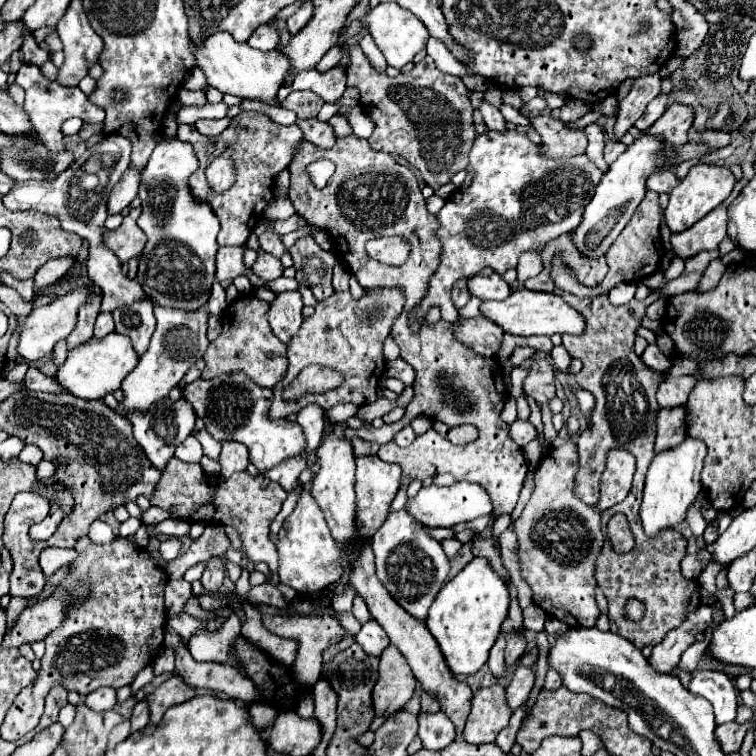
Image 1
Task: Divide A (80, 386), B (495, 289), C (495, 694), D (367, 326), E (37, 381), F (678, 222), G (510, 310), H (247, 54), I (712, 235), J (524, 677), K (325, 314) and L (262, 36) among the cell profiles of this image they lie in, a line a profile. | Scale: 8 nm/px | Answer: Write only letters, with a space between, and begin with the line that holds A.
A
B
C
D K
E
F
G
H
I
J
L

